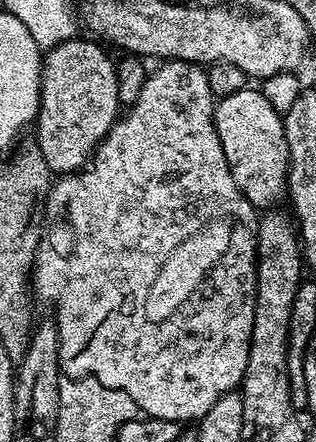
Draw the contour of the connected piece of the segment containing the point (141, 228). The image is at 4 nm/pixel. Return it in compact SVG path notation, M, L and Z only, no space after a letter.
M170 60L156 67L160 68L152 68L147 73L138 100L117 119L112 129L106 134L106 138L96 147L95 152L92 153L90 166L85 166L78 172L61 175L49 188L46 203L42 209L40 245L32 263L30 287L37 301L45 300L46 303L52 304L53 310L56 311L54 319L56 329L60 335L60 370L65 377L91 378L110 386L114 390L122 390L126 394L130 394L130 398L134 398L134 402L139 406L143 415L166 418L177 422L185 422L184 420L196 422L206 414L206 410L210 410L210 406L214 406L214 402L218 402L218 398L222 398L230 391L239 389L244 377L246 358L250 354L250 338L254 330L254 298L256 293L252 290L252 268L256 265L256 253L252 250L252 215L257 213L257 209L253 208L250 201L247 204L228 204L228 192L224 192L224 164L220 164L220 152L200 152L200 144L216 144L216 139L218 139L214 119L214 97L210 90L207 71L201 65L188 64L185 60Z

